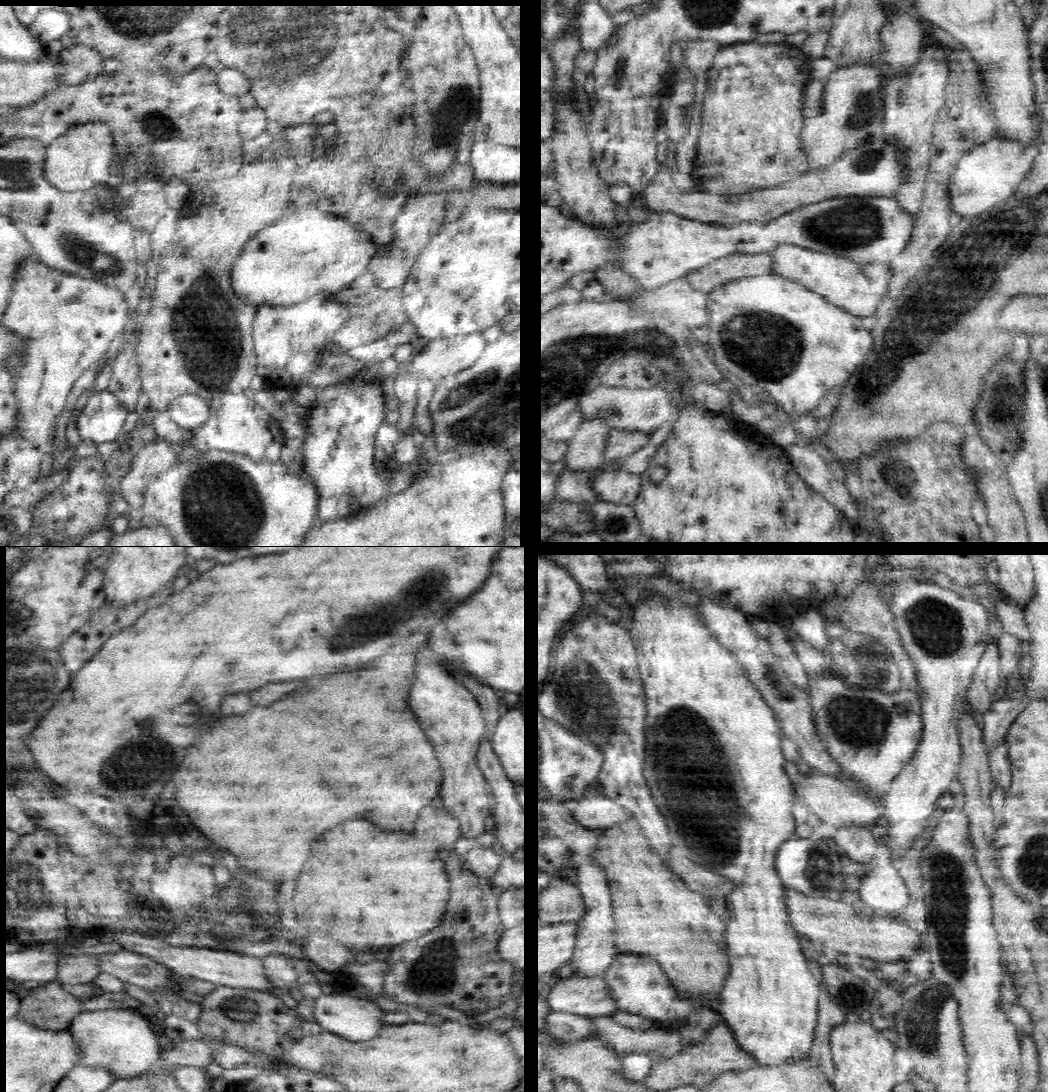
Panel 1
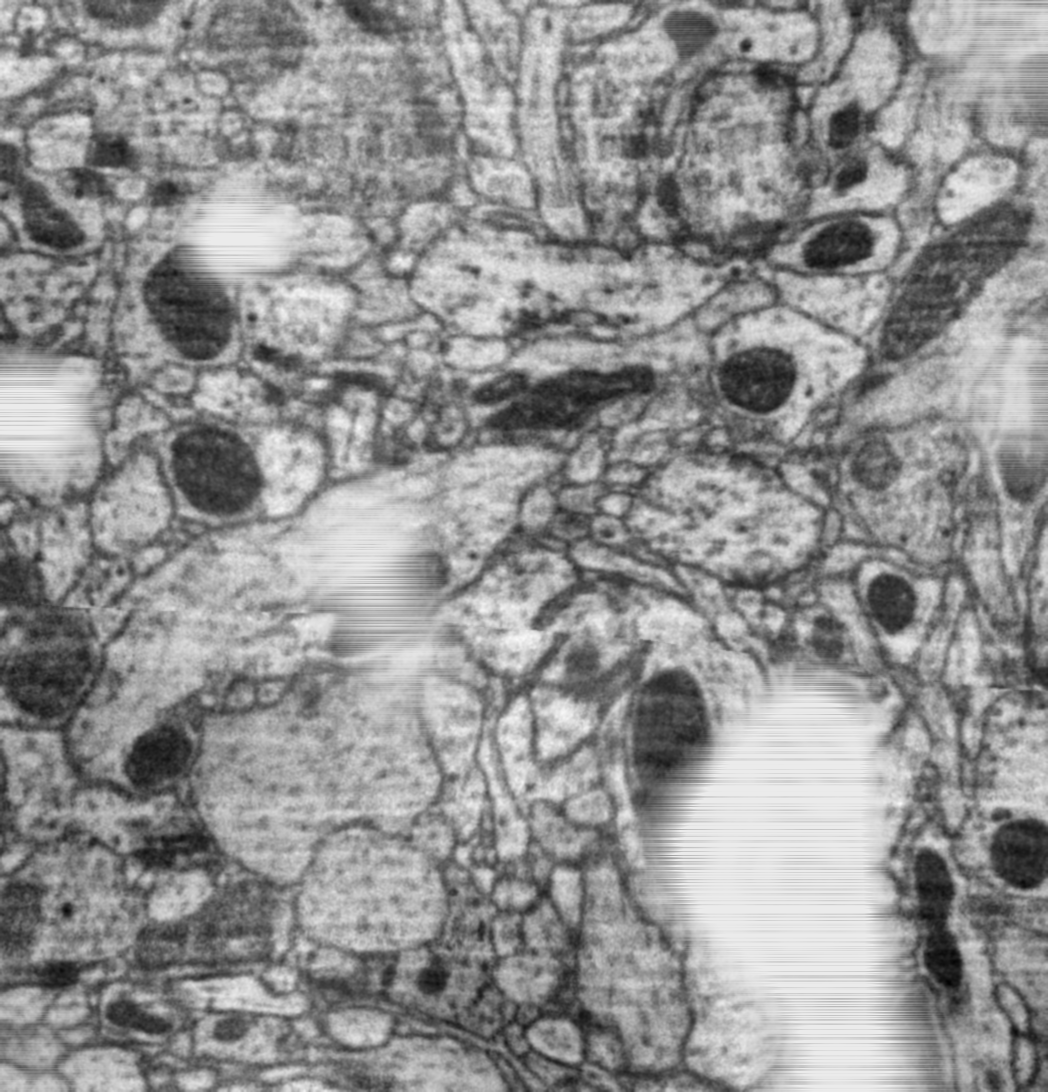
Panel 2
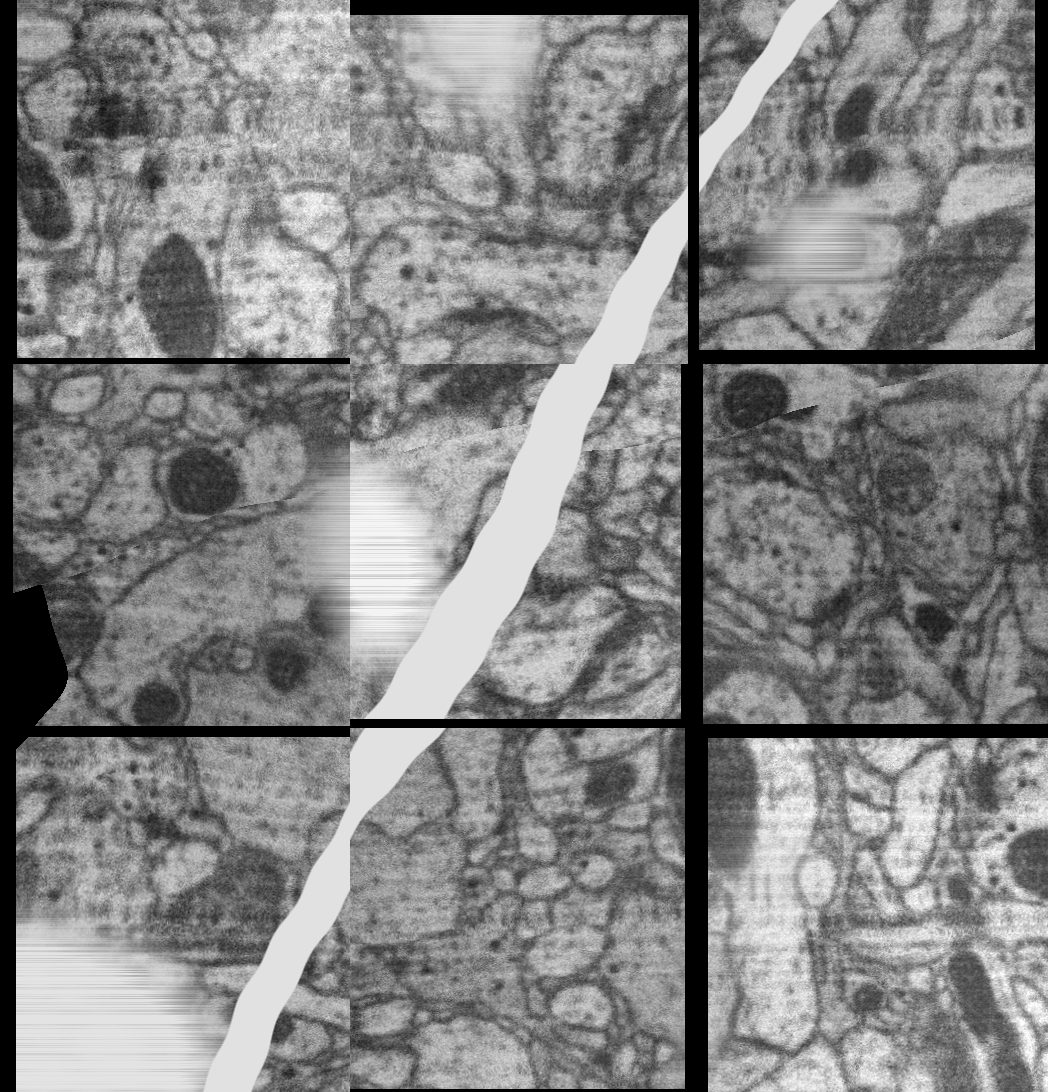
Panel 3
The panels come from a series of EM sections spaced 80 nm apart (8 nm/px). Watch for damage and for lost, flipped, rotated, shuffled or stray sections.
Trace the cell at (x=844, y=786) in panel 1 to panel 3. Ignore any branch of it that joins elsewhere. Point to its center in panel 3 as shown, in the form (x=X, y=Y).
(x=869, y=822)

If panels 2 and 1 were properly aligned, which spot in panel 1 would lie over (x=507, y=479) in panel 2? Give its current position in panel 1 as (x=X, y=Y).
(x=492, y=480)

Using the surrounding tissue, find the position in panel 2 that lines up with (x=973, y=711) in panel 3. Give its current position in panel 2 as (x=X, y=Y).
(x=957, y=703)

